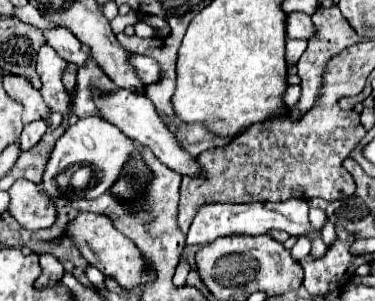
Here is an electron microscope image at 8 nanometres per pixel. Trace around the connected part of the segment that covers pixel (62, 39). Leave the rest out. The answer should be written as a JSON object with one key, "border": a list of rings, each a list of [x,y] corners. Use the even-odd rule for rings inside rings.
{"border":[[[56,26],[56,28],[42,30],[42,34],[46,38],[46,44],[52,46],[60,54],[60,58],[64,58],[66,62],[74,62],[74,64],[82,66],[84,60],[88,58],[88,54],[84,54],[78,48],[78,38],[74,38],[74,34],[70,34],[70,30]]]}

